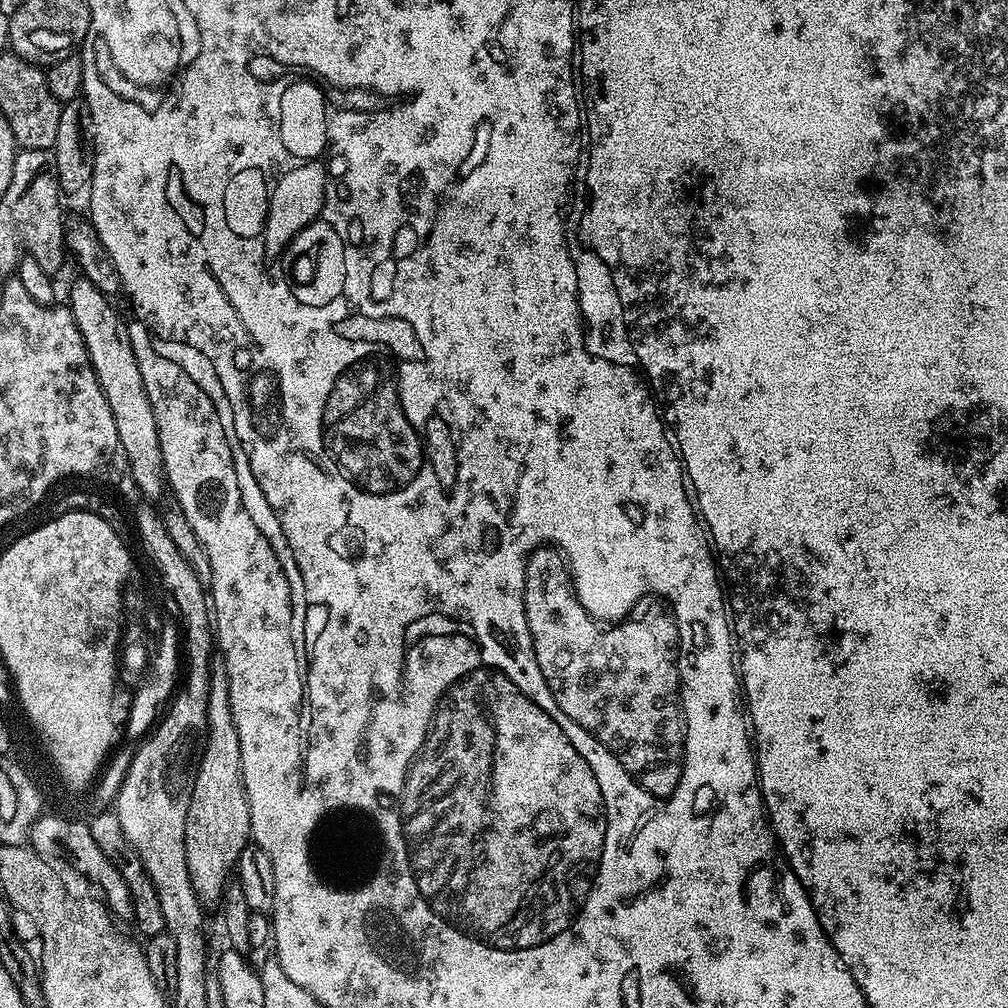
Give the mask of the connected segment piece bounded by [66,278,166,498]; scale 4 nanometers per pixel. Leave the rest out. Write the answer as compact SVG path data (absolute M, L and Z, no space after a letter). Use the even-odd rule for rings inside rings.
M77 278L68 292L67 307L72 310L74 322L78 322L78 330L86 342L88 357L92 363L94 374L106 394L106 402L116 412L116 424L120 424L120 447L126 462L136 465L138 487L144 492L151 492L160 498L166 492L166 477L162 450L158 442L158 426L154 422L154 410L150 406L150 398L142 382L142 370L138 370L138 358L134 354L134 346L130 342L129 325L112 309L113 302L107 295L95 288L94 283Z

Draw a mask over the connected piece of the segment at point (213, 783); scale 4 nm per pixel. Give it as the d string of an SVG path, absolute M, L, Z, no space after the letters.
M216 658L212 662L212 677L210 678L210 694L208 695L208 740L204 743L204 752L200 755L200 765L196 767L196 781L192 787L192 797L190 798L190 810L186 810L186 834L184 841L186 842L186 866L190 874L190 882L196 891L196 897L201 905L215 905L220 899L220 895L224 892L225 884L229 883L230 873L233 871L236 859L242 854L242 850L250 842L252 835L252 827L250 826L250 810L248 809L248 795L244 792L244 779L242 778L242 750L238 746L238 730L234 726L234 714L230 710L230 686L228 685L228 675L224 669L223 659Z

